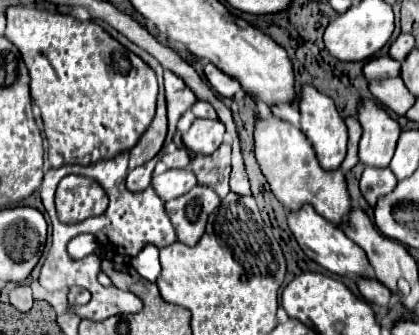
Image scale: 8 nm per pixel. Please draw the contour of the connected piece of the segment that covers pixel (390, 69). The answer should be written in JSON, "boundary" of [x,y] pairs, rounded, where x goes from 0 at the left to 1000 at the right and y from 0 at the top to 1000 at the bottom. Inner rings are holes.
{"boundary":[[[905,164],[905,170],[885,170],[881,182],[871,182],[866,224],[876,242],[952,230],[952,200],[957,200],[957,188],[928,176],[924,164]]]}

